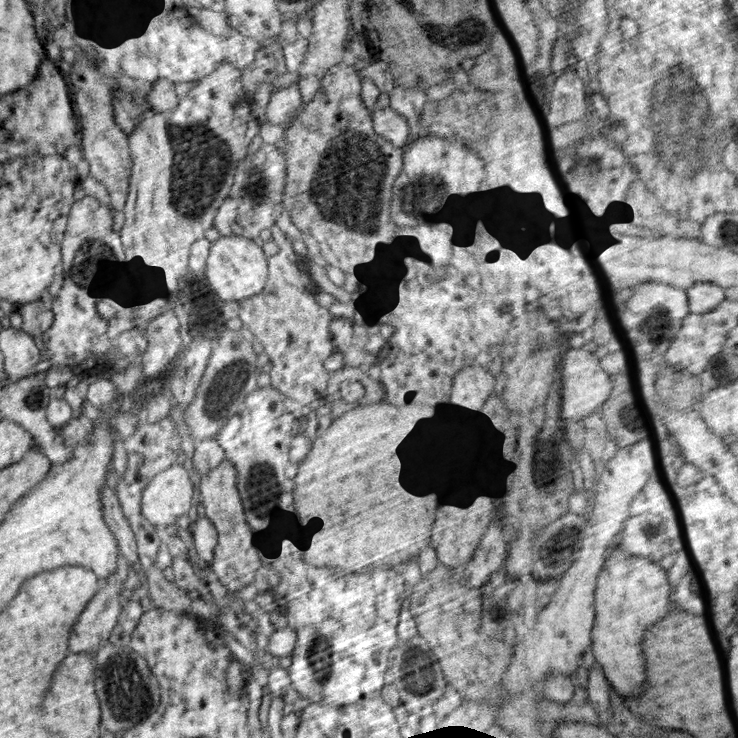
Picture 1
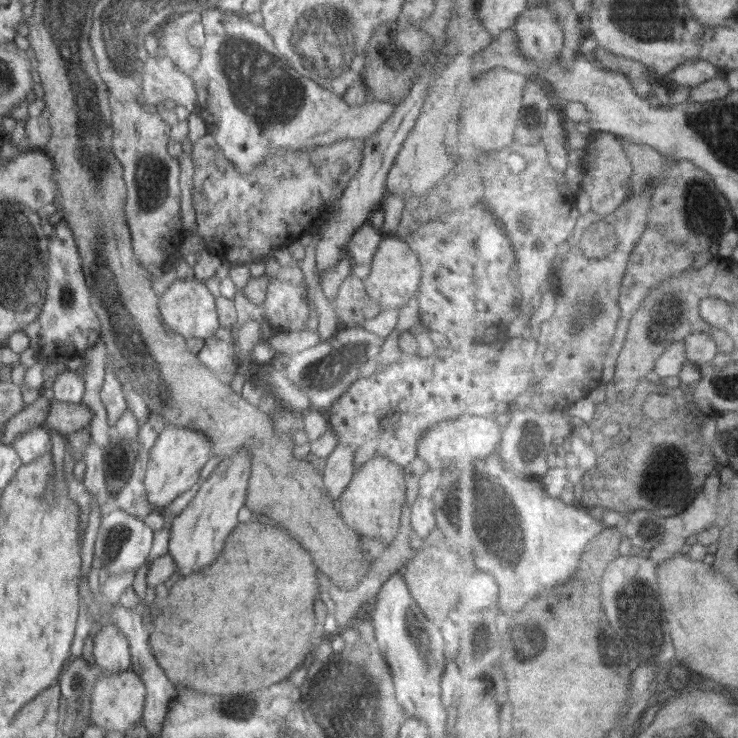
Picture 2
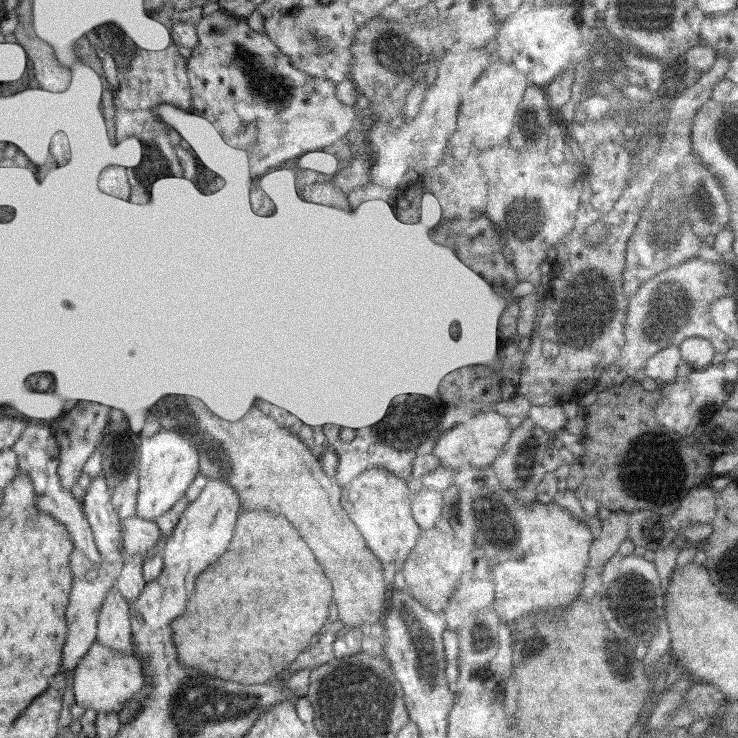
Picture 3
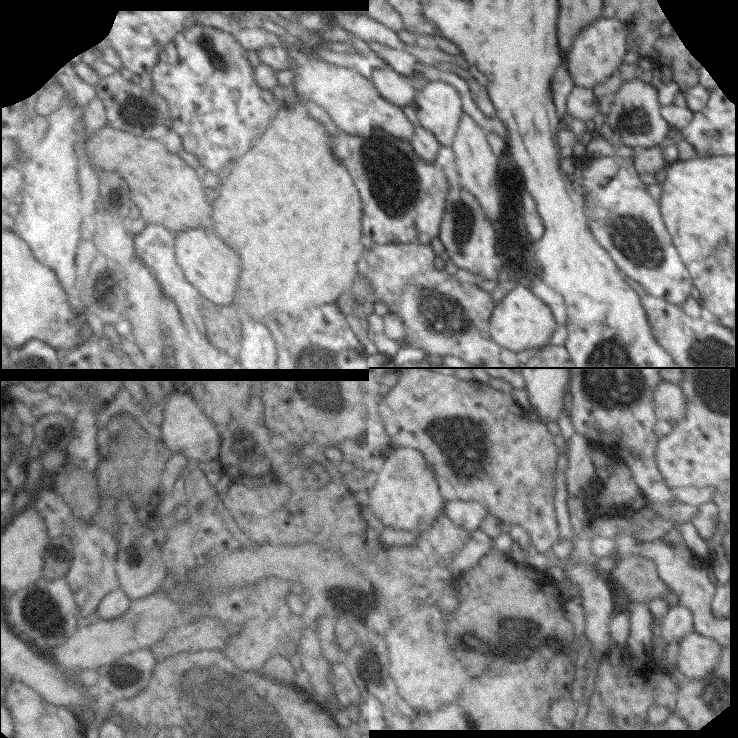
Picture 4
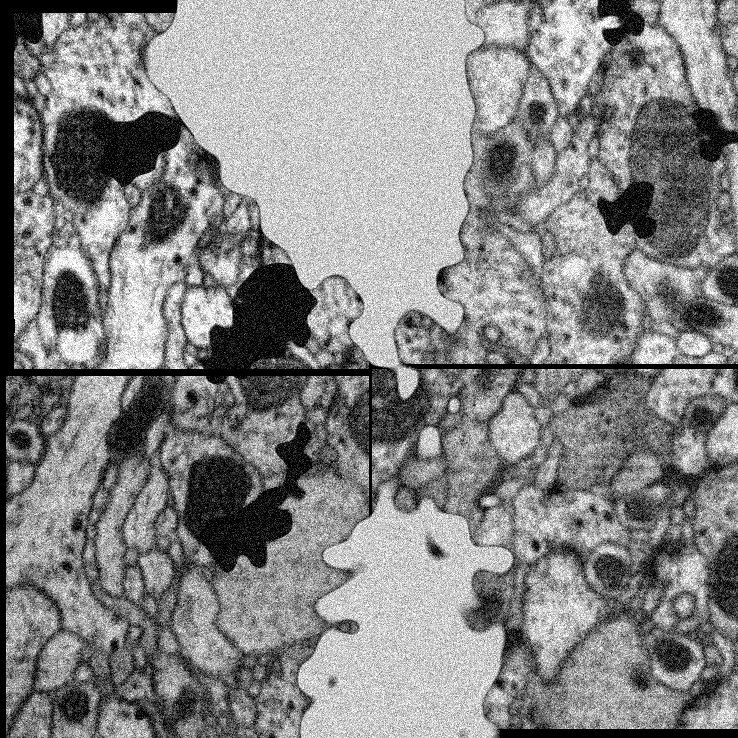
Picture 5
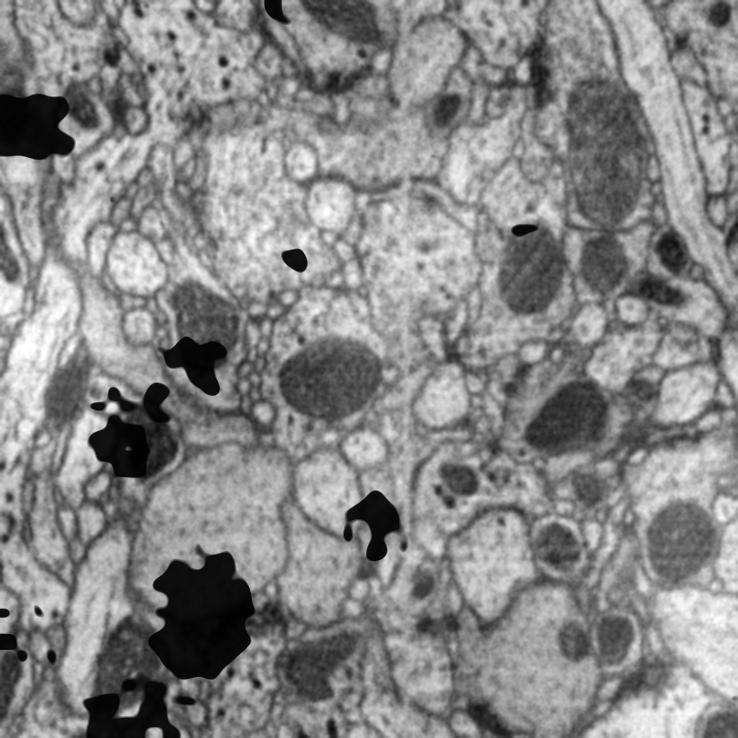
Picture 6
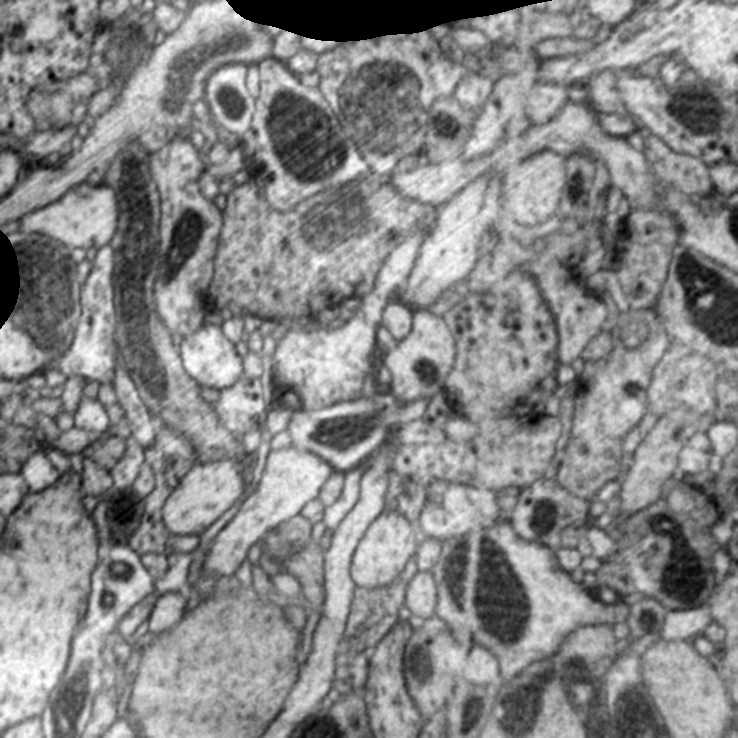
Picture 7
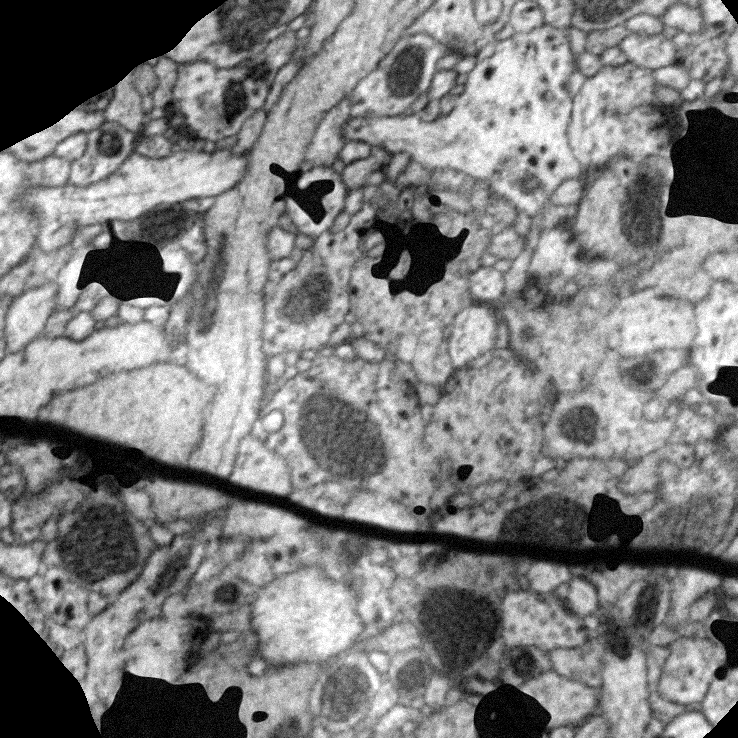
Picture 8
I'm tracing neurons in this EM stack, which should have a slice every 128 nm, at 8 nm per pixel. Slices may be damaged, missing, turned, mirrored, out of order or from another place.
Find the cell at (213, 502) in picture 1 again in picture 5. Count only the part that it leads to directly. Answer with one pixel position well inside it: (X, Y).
(194, 621)

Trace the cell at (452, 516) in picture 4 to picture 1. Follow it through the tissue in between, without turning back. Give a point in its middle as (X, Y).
(391, 126)

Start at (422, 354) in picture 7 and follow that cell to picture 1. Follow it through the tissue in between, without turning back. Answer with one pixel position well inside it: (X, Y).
(440, 177)

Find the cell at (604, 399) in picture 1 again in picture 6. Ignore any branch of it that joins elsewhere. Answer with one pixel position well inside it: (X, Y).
(446, 402)

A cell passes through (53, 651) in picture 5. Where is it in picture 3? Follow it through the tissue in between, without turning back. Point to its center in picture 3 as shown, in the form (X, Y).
(87, 599)

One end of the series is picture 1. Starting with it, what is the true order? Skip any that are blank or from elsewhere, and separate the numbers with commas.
1, 4, 5, 6, 8, 3, 2, 7

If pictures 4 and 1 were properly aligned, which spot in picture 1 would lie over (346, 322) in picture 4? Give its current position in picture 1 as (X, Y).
(378, 385)

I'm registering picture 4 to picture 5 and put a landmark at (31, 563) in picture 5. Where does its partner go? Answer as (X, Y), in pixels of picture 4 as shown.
(497, 18)

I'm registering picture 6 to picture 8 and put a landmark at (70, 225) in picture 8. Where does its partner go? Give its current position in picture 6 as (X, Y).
(8, 477)

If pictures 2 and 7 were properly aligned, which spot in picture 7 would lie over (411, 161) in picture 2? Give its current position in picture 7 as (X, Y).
(451, 230)

